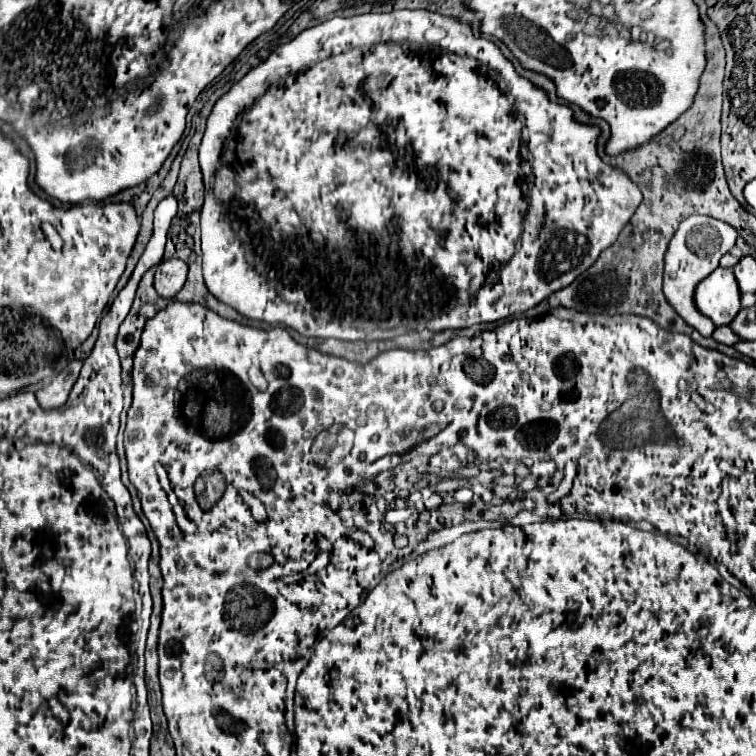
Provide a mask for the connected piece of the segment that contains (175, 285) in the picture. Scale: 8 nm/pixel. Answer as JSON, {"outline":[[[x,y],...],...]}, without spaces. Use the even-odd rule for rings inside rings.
{"outline":[[[169,259],[169,261],[163,261],[159,267],[157,267],[157,273],[155,273],[155,289],[161,297],[175,297],[185,279],[187,279],[187,263],[181,261],[181,259]]]}

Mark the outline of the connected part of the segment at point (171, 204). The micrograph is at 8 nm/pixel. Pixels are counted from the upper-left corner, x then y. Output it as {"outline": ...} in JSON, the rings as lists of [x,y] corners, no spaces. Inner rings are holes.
{"outline":[[[167,195],[155,209],[155,223],[171,223],[177,215],[177,199],[175,195]]]}

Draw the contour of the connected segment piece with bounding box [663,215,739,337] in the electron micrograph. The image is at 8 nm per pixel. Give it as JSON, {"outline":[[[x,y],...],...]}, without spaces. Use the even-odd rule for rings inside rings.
{"outline":[[[691,215],[687,217],[677,233],[673,235],[667,255],[665,255],[665,279],[663,279],[663,293],[671,307],[691,325],[695,327],[703,337],[711,337],[715,331],[715,323],[707,319],[695,305],[695,289],[697,285],[719,267],[719,259],[735,245],[739,233],[725,221],[703,217],[703,215]]]}

